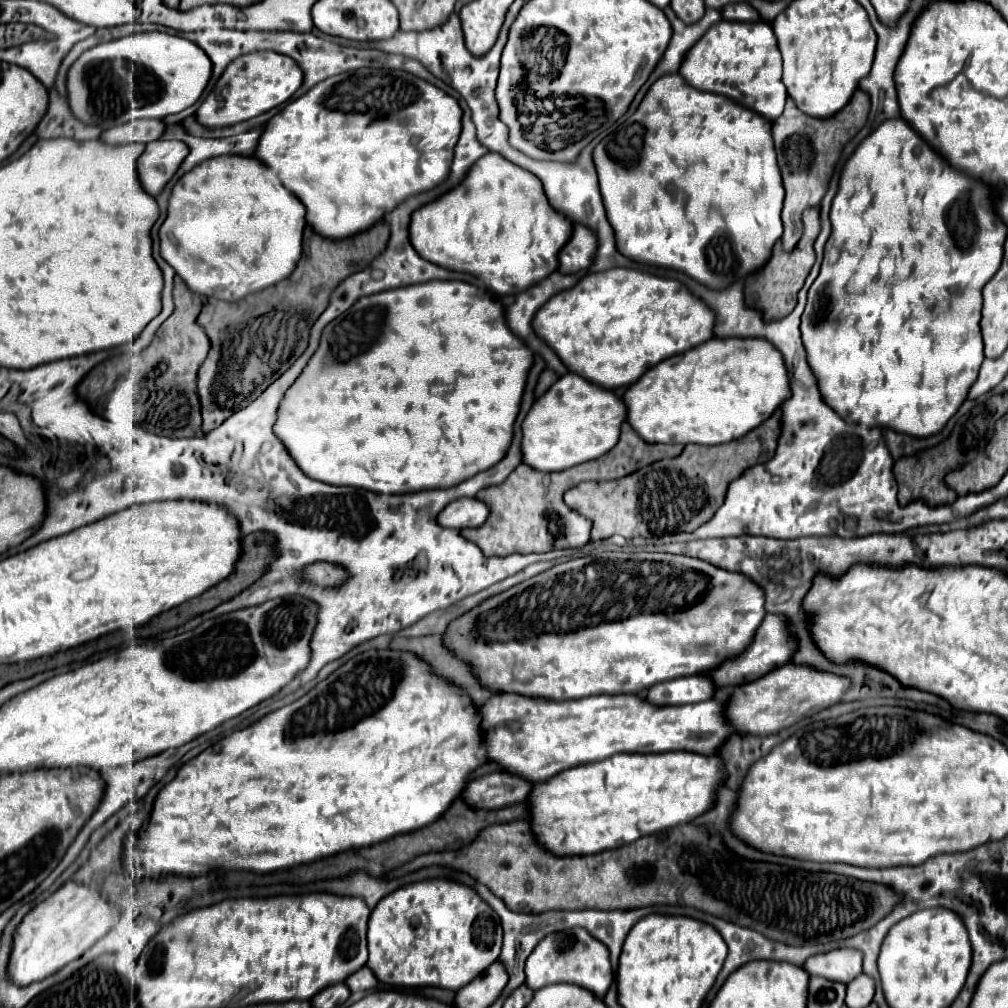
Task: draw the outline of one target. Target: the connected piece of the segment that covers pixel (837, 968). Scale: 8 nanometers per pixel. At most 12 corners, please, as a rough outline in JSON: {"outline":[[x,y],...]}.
{"outline":[[832,949],[804,963],[810,977],[850,983],[862,973],[862,953]]}

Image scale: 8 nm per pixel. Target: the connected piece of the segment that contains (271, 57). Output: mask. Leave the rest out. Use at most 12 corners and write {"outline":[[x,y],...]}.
{"outline":[[248,53],[224,69],[196,119],[222,129],[282,105],[294,59]]}

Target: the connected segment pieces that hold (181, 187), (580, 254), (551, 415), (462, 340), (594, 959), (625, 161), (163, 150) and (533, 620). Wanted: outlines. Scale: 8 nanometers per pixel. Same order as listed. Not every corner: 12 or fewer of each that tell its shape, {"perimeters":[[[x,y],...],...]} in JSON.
{"perimeters":[[[256,157],[172,189],[160,255],[240,301],[302,255],[304,205]],[[576,223],[558,253],[558,271],[588,269],[596,235]],[[574,373],[534,401],[522,463],[552,473],[598,459],[626,407]],[[470,283],[358,299],[274,433],[308,477],[454,487],[532,351]],[[582,927],[550,933],[528,957],[534,991],[572,983],[600,999],[608,949]],[[680,75],[594,149],[628,259],[726,289],[772,255],[770,121]],[[152,141],[138,157],[146,193],[158,197],[174,177],[188,147]],[[688,555],[554,565],[452,621],[488,689],[708,673],[764,591]]]}

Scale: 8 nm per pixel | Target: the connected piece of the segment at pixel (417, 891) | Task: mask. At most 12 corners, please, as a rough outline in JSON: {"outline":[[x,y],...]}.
{"outline":[[444,877],[382,897],[368,965],[388,985],[458,991],[502,925]]}

